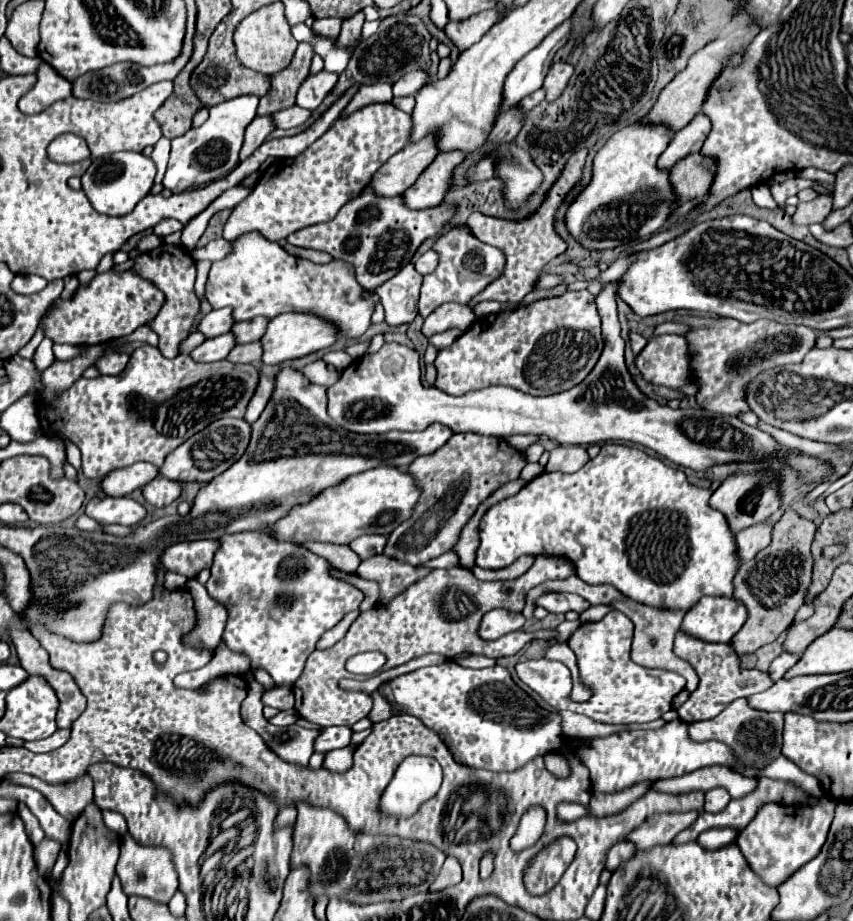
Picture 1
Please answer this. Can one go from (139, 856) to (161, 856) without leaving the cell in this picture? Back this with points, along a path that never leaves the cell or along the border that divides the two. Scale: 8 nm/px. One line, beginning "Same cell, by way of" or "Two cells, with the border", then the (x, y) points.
Same cell, by way of (150, 854)

